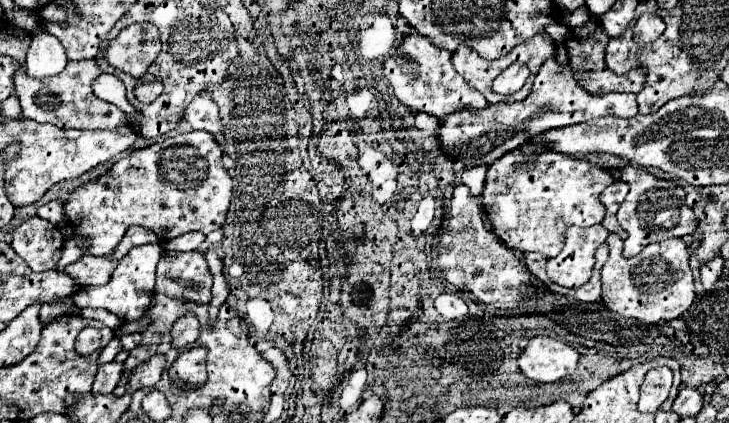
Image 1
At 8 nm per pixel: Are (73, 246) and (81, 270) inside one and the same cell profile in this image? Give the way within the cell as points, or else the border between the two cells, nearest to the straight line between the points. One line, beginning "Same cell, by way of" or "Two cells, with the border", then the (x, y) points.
Two cells, with the border (65, 272), (66, 267), (68, 265), (71, 265), (72, 263), (79, 261), (83, 256)

